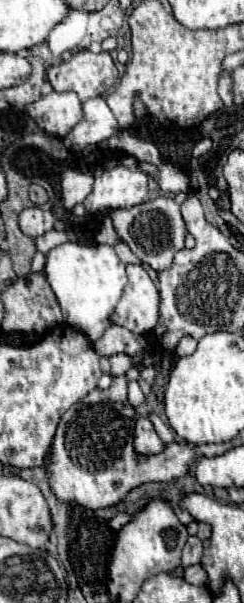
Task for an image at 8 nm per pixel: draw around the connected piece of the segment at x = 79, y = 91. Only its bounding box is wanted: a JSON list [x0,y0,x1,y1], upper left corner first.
[47,50,117,102]

